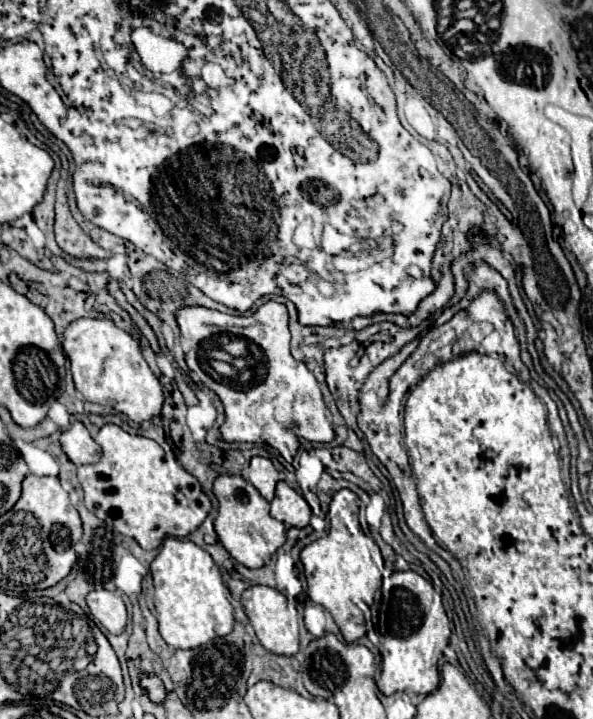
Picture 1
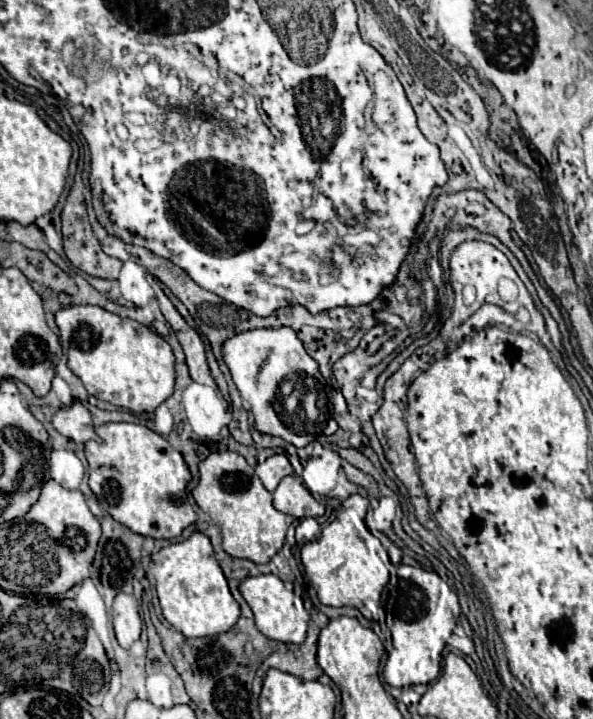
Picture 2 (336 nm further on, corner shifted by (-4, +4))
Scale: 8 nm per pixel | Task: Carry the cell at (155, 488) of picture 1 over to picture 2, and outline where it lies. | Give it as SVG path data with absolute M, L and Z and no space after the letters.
M110 422L96 428L102 444L86 444L88 484L102 508L136 534L150 538L178 538L198 514L188 502L192 474L178 450L166 438L132 422Z

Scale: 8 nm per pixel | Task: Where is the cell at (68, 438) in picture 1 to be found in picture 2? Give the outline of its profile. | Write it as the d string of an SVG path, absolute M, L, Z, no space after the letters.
M74 402L70 408L60 408L56 412L52 424L62 436L66 436L78 444L86 444L88 440L96 440L90 412L80 402Z

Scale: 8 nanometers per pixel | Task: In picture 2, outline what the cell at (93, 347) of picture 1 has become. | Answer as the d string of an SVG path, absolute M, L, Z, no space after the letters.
M70 306L56 314L60 344L68 350L68 368L82 380L88 394L130 412L154 412L174 392L174 354L168 342L130 318L120 318L100 306Z

